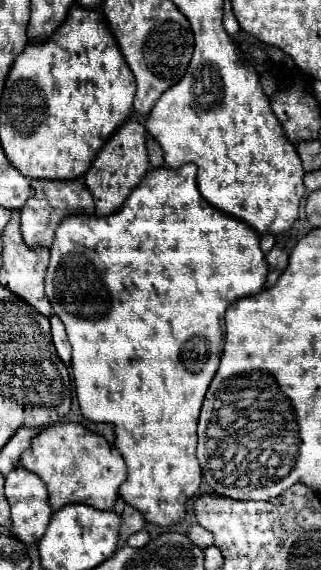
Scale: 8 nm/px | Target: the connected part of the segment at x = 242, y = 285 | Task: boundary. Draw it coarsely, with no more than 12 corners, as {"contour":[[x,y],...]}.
{"contour":[[197,165],[55,229],[45,293],[119,489],[173,525],[223,317],[267,277]]}

